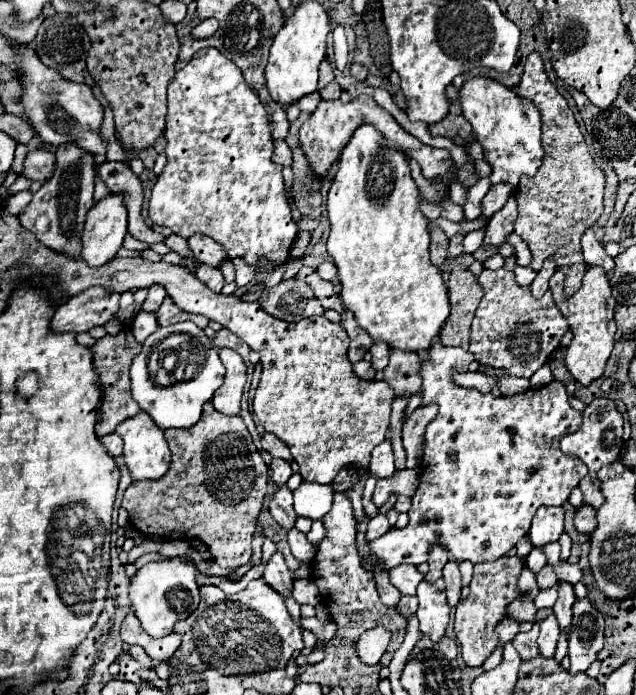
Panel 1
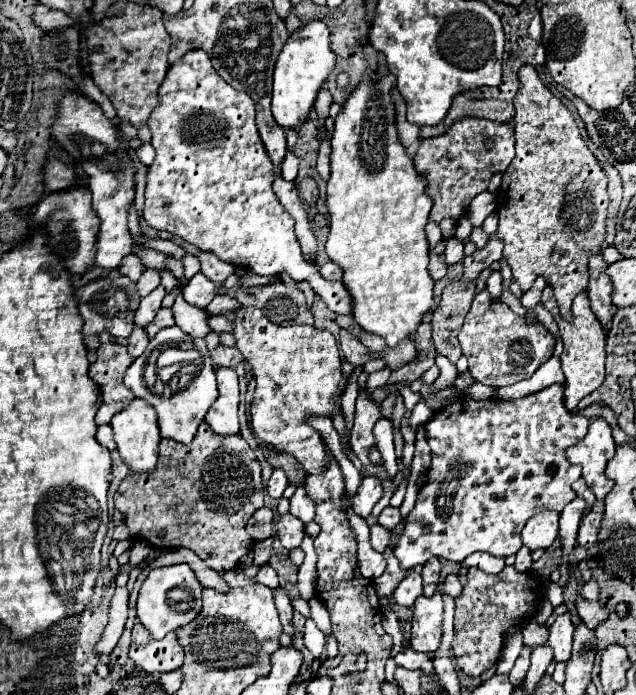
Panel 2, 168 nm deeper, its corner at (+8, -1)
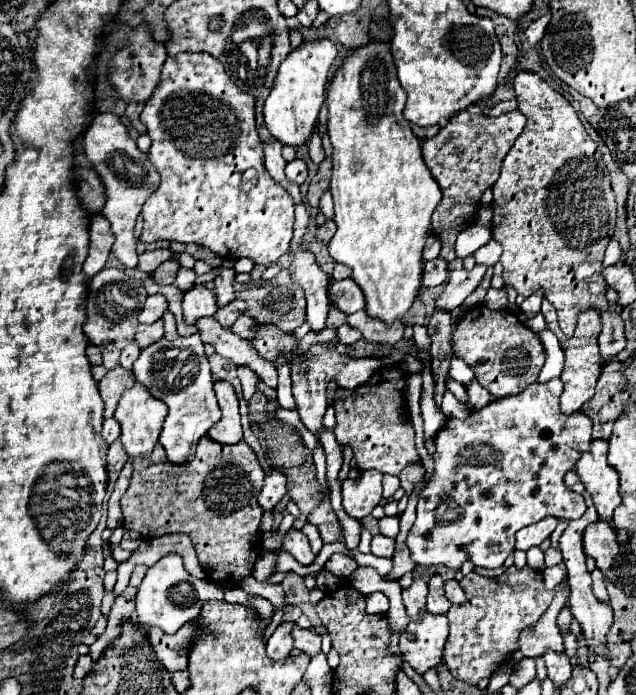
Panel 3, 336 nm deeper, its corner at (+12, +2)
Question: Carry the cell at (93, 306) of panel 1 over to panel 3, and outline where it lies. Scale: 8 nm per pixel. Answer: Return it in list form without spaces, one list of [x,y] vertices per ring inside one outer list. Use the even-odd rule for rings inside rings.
[[[102,269],[96,273],[88,285],[88,311],[86,311],[86,323],[84,333],[94,345],[106,345],[110,341],[116,341],[118,349],[124,349],[134,341],[136,325],[138,325],[138,313],[140,305],[146,301],[144,287],[126,277],[122,269]]]

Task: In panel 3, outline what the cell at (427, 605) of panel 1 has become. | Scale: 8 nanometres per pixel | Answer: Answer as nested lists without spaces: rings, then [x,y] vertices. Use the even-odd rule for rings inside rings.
[[[428,609],[420,611],[416,621],[400,637],[400,651],[416,673],[424,673],[442,661],[442,649],[448,637],[448,619],[444,613],[434,615]]]

